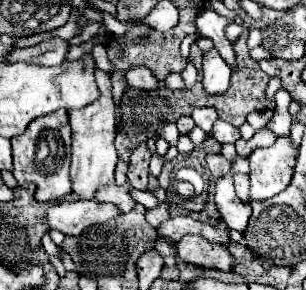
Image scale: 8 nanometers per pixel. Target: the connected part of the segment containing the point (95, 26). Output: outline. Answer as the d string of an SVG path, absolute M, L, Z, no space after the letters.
M88 20L87 25L83 28L79 38L71 38L69 45L79 45L92 39L102 27L102 24L96 21Z

